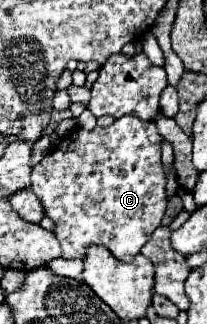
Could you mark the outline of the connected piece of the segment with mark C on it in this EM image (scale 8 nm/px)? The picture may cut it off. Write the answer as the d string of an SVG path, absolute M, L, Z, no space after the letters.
M123 116L107 128L75 128L33 168L31 190L41 198L45 214L55 222L55 236L63 248L63 258L83 258L89 244L103 244L121 262L133 262L147 238L159 228L165 216L165 170L161 164L161 134L155 122Z

